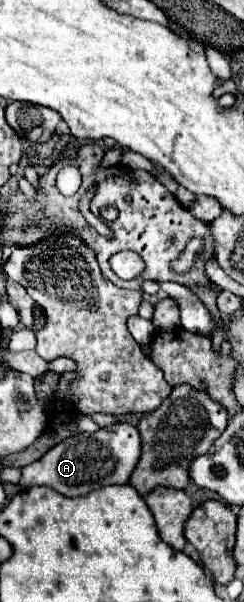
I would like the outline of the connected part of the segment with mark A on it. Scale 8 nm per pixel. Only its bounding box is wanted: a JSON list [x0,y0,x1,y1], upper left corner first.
[19,423,141,497]

